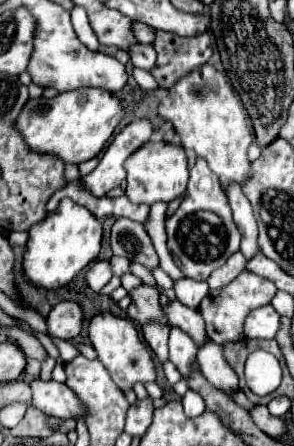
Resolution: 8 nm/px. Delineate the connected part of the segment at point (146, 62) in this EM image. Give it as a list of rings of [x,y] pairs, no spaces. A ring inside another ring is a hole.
[[[134,43],[134,45],[130,45],[130,59],[132,59],[134,67],[150,71],[154,67],[154,63],[156,63],[156,51],[154,51],[152,45]]]

